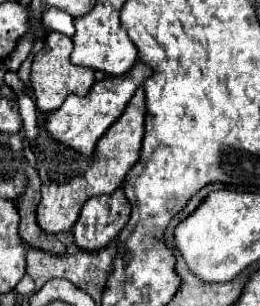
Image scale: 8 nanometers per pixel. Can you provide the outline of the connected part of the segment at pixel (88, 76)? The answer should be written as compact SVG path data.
M50 33L46 37L44 47L34 55L30 83L32 83L34 97L36 97L36 107L42 113L50 113L56 107L60 107L62 99L68 97L70 93L84 97L90 91L90 87L94 85L94 71L88 69L88 67L72 65L70 63L70 53L72 53L72 39L62 35L62 33Z

